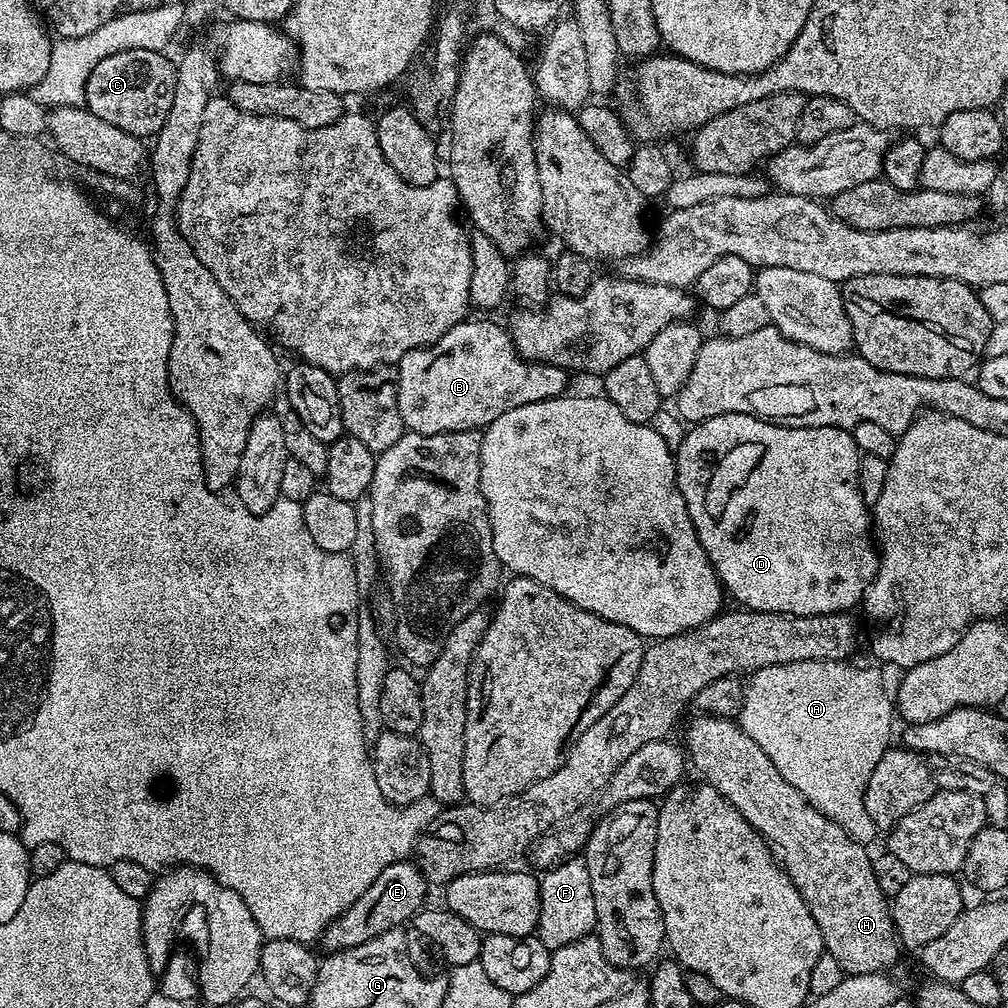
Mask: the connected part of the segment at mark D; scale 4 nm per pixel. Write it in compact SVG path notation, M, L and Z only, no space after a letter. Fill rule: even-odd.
M718 414L718 418L704 420L691 425L685 431L684 441L675 449L676 481L686 498L686 510L694 520L694 530L698 534L701 546L710 558L716 577L727 595L737 600L737 605L756 612L785 612L791 616L817 616L848 612L864 599L864 592L876 576L880 565L877 545L873 537L864 529L864 519L870 516L869 505L865 504L856 485L856 471L860 456L851 431L846 428L810 428L807 426L785 426L780 422L757 420L746 414Z

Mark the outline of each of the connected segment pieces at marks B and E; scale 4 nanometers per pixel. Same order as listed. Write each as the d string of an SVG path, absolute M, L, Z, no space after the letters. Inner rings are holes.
M465 318L461 324L446 330L446 334L438 338L438 342L418 350L410 350L410 354L400 359L396 374L398 410L407 431L427 436L443 432L475 432L487 428L490 422L494 422L494 418L506 414L506 410L558 398L569 391L569 369L523 360L517 354L512 336L503 323L472 319Z
M402 858L393 864L385 864L381 872L369 883L366 894L358 898L358 902L347 905L330 926L326 926L322 943L324 952L331 954L341 952L354 946L362 946L362 942L370 942L370 938L378 938L378 934L386 934L386 930L407 925L412 917L425 907L430 885L424 879L420 868L411 859Z

